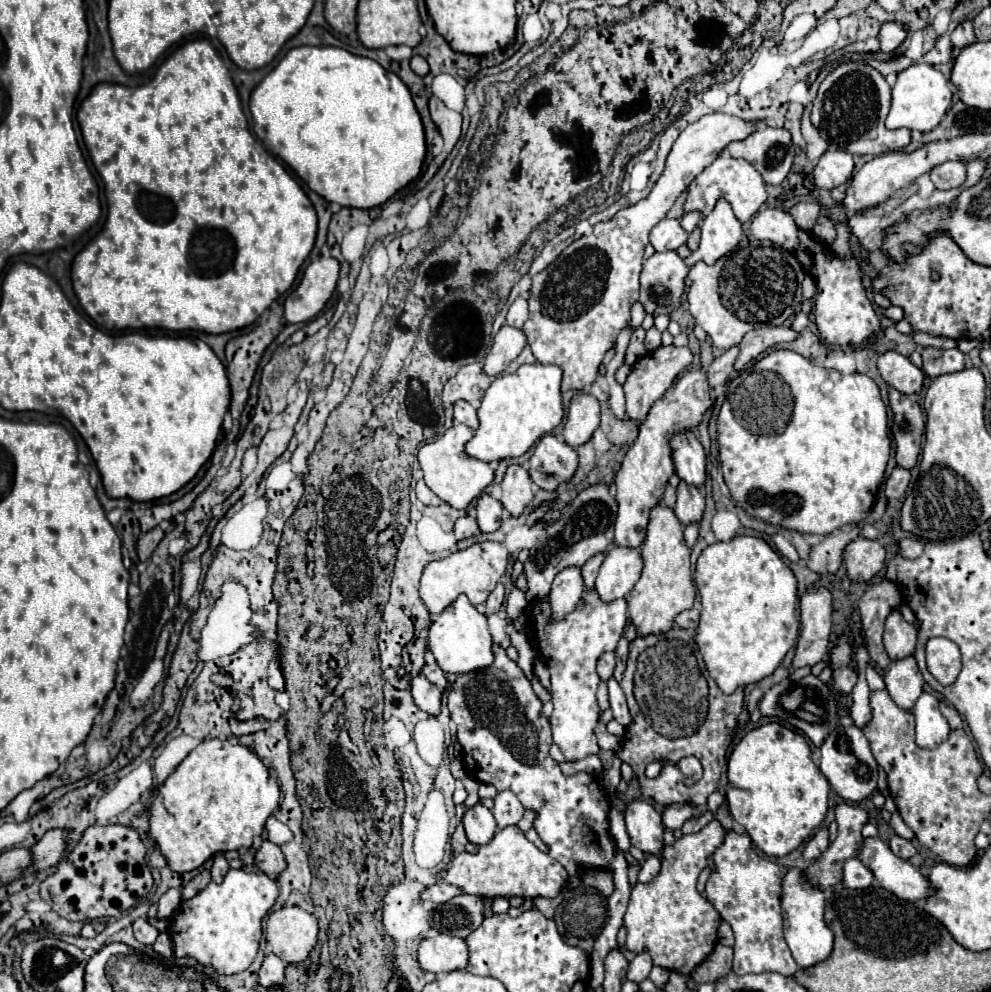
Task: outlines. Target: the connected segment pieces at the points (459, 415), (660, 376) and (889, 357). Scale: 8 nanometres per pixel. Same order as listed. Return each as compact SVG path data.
M456 402L454 404L454 422L462 422L466 426L470 426L472 430L476 430L476 408L470 402Z
M660 346L654 352L644 354L634 366L632 372L628 374L624 382L624 394L626 394L626 414L628 418L636 422L644 422L650 406L664 396L664 392L674 384L678 374L682 374L692 362L692 352L688 346L678 348L678 346Z
M884 352L878 358L878 372L890 386L894 386L898 392L904 392L906 396L918 394L922 390L924 372L900 352Z

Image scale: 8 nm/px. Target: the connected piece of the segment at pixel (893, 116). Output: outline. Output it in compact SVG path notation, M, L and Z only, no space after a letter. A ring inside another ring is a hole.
M912 64L910 68L898 74L898 80L892 88L892 108L886 118L886 128L890 130L908 128L918 132L930 132L944 118L946 110L950 108L950 102L952 102L952 92L944 74L932 68L930 64Z

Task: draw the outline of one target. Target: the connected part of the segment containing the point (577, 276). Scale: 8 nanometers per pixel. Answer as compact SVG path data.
M706 114L700 120L686 126L684 132L680 132L678 140L672 146L672 152L668 156L666 168L662 176L658 178L656 186L652 188L652 194L644 200L640 200L634 206L622 208L612 220L600 222L594 226L592 234L582 236L580 240L574 240L548 268L538 272L532 278L530 288L530 318L524 324L526 340L532 348L532 354L542 364L556 364L562 368L562 390L582 390L586 384L594 384L598 378L598 368L602 364L604 354L614 348L618 334L628 328L630 324L630 308L638 300L638 276L642 272L644 264L644 248L648 246L648 234L650 230L666 216L666 212L672 208L674 200L688 188L688 184L708 166L716 160L716 156L734 140L744 140L744 136L750 136L756 130L756 122L746 122L732 114Z

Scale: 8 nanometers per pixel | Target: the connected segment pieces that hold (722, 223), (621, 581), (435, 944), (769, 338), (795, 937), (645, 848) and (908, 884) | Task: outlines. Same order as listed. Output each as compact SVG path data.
M720 200L714 206L714 210L702 220L700 248L692 252L684 262L688 266L700 260L706 264L714 264L724 254L734 250L740 240L742 240L742 224L736 220L730 204L726 200Z
M612 546L600 566L594 588L606 602L622 598L634 588L636 580L640 580L642 568L644 560L640 556L640 548Z
M440 934L422 940L418 948L420 966L428 972L454 972L468 966L468 944L462 938Z
M768 326L768 328L758 328L748 332L742 342L740 342L740 354L738 360L734 364L736 370L742 370L750 364L754 364L758 360L760 354L764 354L766 350L770 350L776 344L782 342L792 342L798 338L798 332L794 332L788 326Z
M790 868L784 876L784 896L782 896L782 916L784 916L784 938L788 948L800 968L810 968L824 962L832 954L834 934L824 922L824 892L816 890L812 884L804 880L800 868Z
M634 800L626 806L624 820L632 846L638 846L644 854L654 854L662 858L664 824L654 806L644 800Z
M868 838L858 858L874 872L882 888L902 900L928 900L936 894L936 888L932 888L930 880L920 874L920 870L914 868L908 860L896 856L880 838Z

